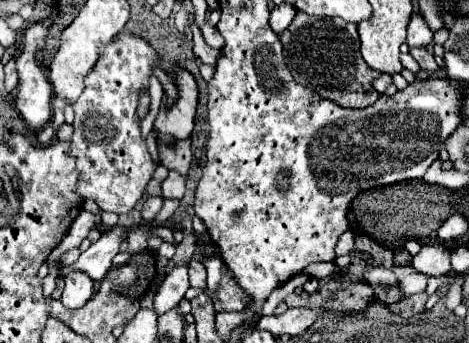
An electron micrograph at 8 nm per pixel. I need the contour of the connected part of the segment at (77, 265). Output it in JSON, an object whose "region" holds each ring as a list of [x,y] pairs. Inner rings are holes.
{"region":[[[120,225],[112,227],[96,243],[92,243],[86,251],[82,251],[80,257],[72,265],[60,265],[58,275],[66,277],[72,271],[82,271],[94,281],[104,279],[108,269],[112,267],[112,257],[114,253],[120,251],[120,243],[124,239],[126,239],[126,229]]]}

